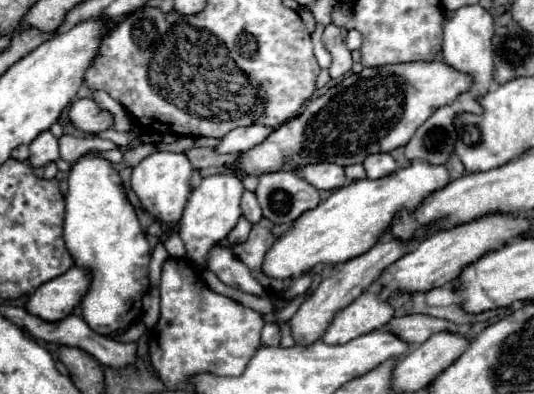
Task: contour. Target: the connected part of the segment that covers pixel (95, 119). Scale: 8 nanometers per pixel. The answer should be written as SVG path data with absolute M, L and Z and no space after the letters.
M78 99L76 103L72 103L68 109L68 119L80 133L86 135L96 135L110 129L112 125L110 113L100 111L94 99Z

